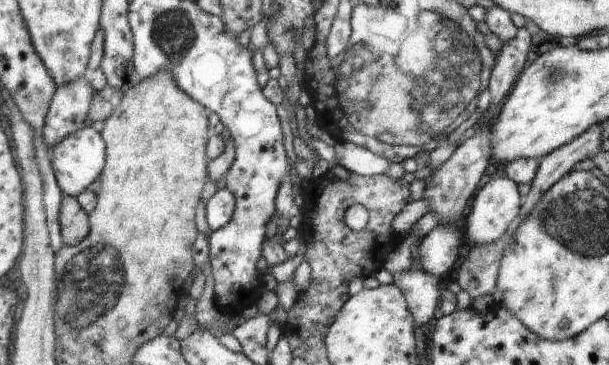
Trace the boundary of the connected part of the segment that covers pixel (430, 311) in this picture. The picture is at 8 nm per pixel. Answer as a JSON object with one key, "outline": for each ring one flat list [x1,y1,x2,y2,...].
{"outline":[[413,267,391,274,392,283,404,293,415,325,425,325,429,319,438,315,440,289,437,278]]}

